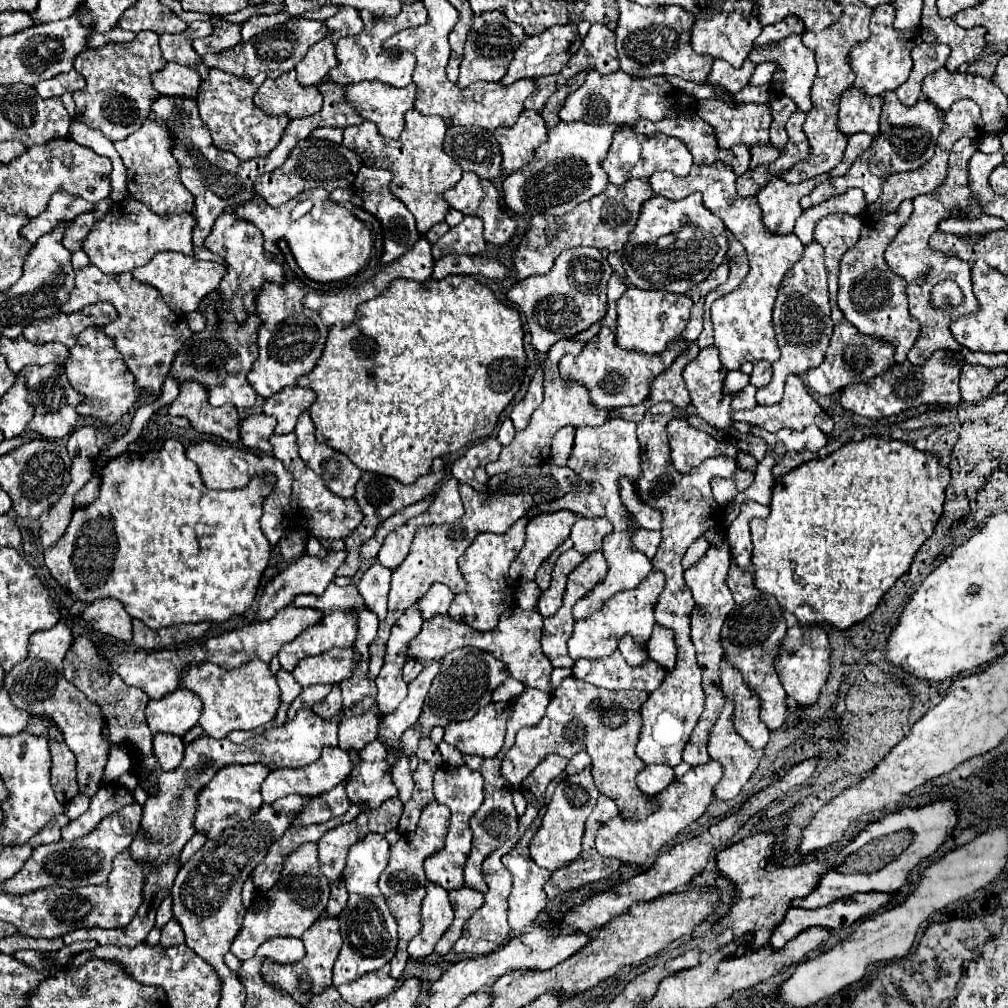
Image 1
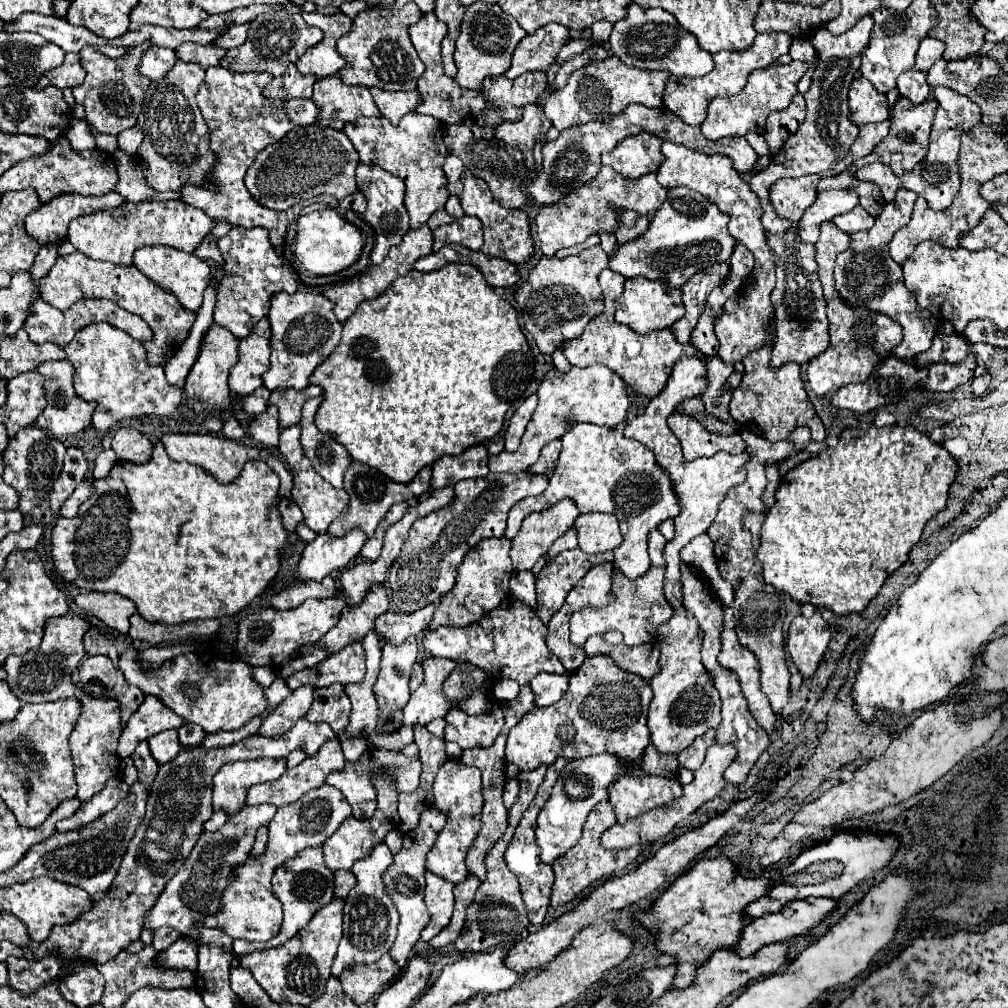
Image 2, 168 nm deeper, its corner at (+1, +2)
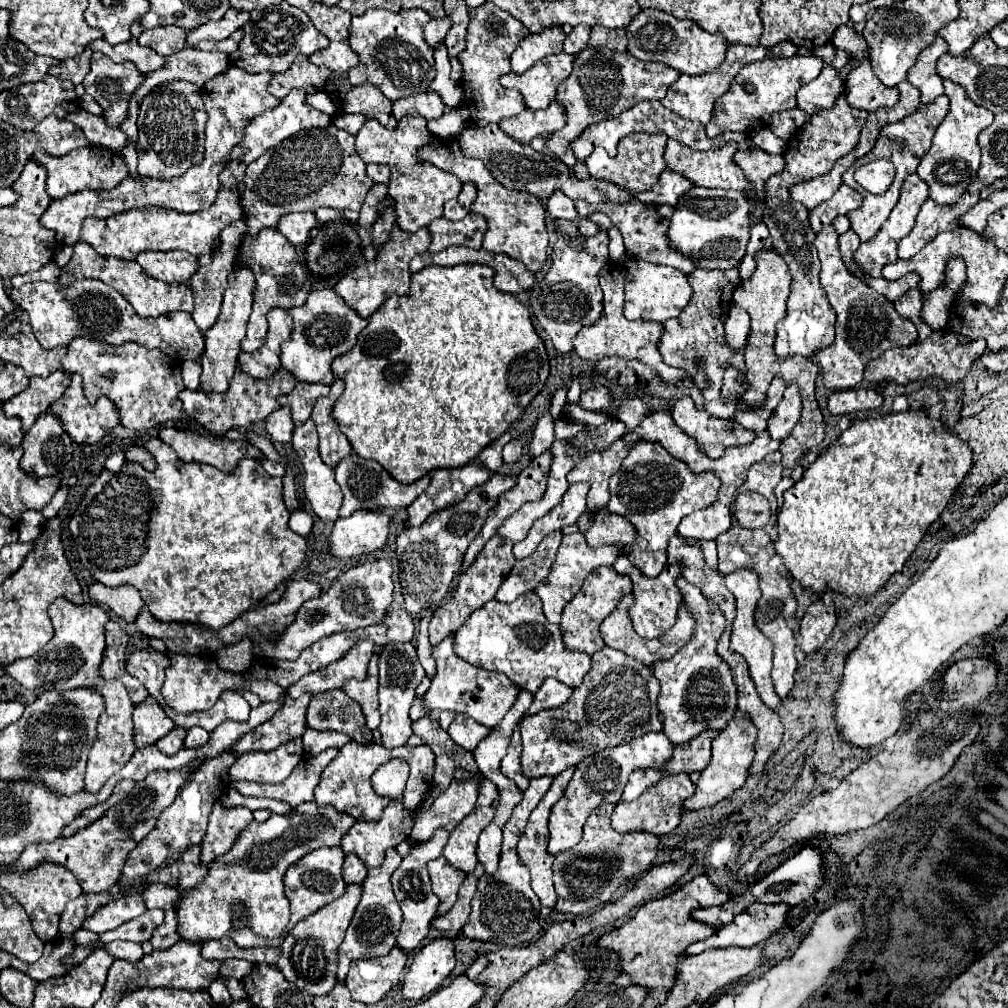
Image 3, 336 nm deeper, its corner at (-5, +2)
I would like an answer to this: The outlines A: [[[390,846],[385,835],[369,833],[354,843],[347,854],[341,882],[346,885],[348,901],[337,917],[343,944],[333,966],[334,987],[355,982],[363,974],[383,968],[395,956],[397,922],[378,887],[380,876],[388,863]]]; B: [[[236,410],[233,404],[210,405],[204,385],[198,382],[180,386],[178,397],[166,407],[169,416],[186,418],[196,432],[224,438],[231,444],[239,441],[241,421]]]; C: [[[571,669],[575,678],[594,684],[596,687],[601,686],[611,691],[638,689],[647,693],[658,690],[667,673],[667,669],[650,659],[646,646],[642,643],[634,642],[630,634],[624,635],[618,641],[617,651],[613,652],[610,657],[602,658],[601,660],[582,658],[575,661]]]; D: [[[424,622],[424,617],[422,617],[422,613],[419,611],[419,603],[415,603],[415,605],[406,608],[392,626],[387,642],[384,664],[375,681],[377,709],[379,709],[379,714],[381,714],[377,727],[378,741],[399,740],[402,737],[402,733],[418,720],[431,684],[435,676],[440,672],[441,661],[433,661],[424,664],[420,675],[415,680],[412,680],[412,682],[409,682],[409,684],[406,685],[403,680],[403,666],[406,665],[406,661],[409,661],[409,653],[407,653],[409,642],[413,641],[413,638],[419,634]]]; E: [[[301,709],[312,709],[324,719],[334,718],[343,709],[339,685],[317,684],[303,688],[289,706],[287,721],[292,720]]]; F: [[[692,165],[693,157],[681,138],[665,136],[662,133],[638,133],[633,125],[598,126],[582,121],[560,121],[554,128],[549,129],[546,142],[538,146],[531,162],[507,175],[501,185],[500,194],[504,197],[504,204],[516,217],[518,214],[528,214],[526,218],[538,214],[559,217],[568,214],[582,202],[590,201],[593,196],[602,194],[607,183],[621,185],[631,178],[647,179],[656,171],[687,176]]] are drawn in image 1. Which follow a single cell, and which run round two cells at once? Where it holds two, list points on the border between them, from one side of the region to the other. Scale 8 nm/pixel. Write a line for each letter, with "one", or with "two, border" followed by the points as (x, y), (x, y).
A: one
B: one
C: two, border (618, 650), (623, 659), (634, 667), (643, 665), (650, 659)
D: two, border (407, 685), (407, 692), (403, 700), (392, 711), (381, 715)
E: two, border (334, 685), (323, 698), (312, 708)
F: two, border (618, 126), (613, 131), (608, 151), (601, 162), (601, 167), (609, 182)

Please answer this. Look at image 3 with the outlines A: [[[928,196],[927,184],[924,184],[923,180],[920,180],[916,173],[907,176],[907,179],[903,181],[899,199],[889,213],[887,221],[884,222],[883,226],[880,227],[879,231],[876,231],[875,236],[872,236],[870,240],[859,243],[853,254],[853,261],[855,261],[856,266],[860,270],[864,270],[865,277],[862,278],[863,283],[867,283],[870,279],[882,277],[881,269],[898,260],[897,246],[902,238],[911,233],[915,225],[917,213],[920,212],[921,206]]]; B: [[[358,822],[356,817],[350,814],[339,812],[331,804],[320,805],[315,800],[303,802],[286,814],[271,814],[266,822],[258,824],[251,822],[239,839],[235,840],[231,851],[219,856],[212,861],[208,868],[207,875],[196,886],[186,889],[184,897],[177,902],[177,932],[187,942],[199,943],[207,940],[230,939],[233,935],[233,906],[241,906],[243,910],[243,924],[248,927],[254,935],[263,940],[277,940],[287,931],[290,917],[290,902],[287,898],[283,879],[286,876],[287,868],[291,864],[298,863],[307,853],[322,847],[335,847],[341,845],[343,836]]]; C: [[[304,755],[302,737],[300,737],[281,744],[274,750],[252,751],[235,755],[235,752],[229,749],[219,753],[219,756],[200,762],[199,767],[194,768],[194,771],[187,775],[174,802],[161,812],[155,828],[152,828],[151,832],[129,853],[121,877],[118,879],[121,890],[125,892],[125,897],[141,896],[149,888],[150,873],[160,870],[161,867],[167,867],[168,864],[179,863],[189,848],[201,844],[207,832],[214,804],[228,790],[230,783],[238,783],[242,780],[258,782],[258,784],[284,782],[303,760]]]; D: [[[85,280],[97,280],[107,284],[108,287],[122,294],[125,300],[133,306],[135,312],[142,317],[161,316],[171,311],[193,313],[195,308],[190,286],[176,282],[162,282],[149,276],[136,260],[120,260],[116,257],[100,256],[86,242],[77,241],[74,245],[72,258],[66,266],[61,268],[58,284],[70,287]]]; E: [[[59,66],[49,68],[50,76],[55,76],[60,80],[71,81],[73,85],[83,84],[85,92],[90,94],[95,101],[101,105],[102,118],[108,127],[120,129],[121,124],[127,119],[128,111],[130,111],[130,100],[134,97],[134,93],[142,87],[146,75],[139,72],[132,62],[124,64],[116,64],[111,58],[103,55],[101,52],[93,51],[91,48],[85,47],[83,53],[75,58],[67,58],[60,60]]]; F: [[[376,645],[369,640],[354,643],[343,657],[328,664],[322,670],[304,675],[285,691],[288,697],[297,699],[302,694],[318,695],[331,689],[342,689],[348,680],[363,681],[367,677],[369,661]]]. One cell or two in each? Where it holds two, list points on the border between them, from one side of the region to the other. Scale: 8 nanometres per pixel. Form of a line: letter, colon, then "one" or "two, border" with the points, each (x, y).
A: one
B: one
C: two, border (238, 755), (227, 770), (229, 783)
D: one
E: two, border (94, 52), (90, 56), (89, 69), (82, 82)
F: one

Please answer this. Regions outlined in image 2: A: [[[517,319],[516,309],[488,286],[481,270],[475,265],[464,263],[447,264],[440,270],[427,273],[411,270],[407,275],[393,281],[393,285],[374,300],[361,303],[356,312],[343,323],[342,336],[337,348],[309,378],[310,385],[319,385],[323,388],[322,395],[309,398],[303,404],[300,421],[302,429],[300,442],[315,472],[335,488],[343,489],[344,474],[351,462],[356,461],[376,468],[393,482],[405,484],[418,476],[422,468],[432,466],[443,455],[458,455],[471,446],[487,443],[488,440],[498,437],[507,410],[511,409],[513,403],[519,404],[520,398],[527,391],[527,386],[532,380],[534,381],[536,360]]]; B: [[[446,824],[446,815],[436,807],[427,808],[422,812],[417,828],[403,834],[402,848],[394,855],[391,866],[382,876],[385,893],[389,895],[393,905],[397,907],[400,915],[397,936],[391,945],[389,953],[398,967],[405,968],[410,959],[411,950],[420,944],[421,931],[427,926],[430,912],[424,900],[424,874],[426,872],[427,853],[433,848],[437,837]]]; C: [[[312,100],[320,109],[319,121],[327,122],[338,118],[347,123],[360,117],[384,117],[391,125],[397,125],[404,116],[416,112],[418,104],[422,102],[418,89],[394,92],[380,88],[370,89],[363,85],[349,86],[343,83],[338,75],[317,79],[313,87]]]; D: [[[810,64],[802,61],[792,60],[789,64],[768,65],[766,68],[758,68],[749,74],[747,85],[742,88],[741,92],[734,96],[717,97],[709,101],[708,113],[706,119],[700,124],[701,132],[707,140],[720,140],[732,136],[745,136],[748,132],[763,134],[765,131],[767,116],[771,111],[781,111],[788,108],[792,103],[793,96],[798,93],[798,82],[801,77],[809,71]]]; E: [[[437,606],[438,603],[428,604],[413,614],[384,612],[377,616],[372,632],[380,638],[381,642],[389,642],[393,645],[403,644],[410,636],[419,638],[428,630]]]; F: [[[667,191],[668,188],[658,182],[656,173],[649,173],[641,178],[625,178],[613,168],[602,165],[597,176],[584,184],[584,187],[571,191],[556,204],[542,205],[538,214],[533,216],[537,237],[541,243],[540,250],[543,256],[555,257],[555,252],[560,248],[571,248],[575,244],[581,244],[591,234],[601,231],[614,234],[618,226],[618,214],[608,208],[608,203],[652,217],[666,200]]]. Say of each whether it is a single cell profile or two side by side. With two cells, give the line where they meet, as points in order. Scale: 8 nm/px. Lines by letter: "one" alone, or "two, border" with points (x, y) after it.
A: two, border (322, 395), (314, 414), (314, 423), (321, 431), (328, 433), (340, 443), (352, 460)
B: one
C: two, border (370, 89), (375, 107), (382, 116)
D: one
E: one
F: one

